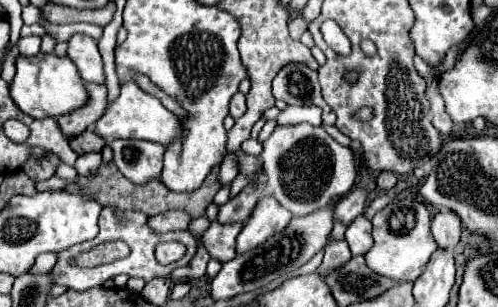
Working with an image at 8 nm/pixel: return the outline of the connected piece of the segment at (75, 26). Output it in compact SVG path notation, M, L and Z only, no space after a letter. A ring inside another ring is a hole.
M48 23L46 33L56 41L68 41L76 33L90 35L92 39L100 39L102 27L96 27L96 25L90 25L90 23L70 23L70 25L52 25L52 23Z

